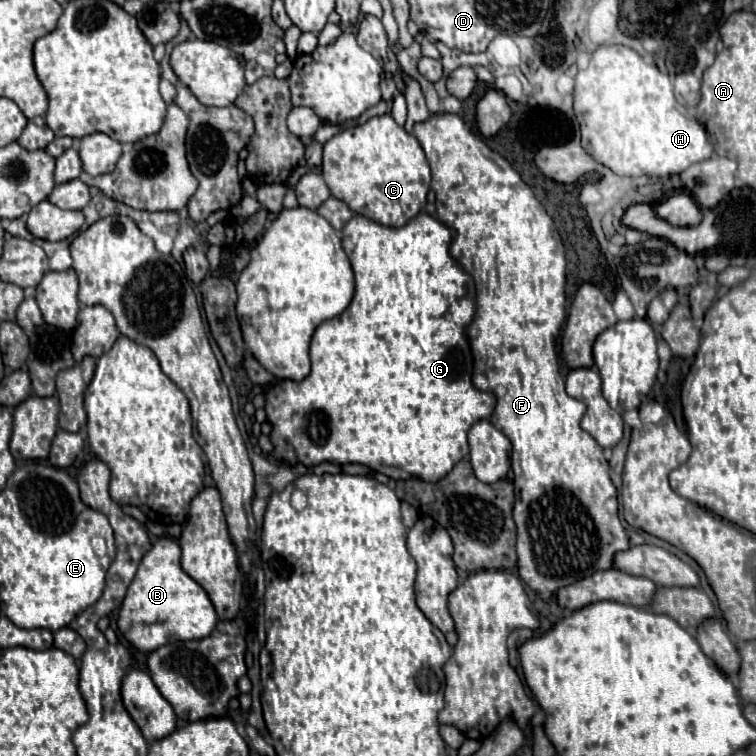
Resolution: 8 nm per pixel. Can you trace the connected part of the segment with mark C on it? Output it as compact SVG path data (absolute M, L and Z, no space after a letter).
M390 115L372 117L364 125L344 129L336 133L330 141L324 143L324 161L322 161L322 177L330 189L330 193L344 201L356 215L364 215L380 225L402 227L412 217L416 217L424 205L430 187L430 167L424 157L424 151L414 135L408 135L404 127L396 125Z

